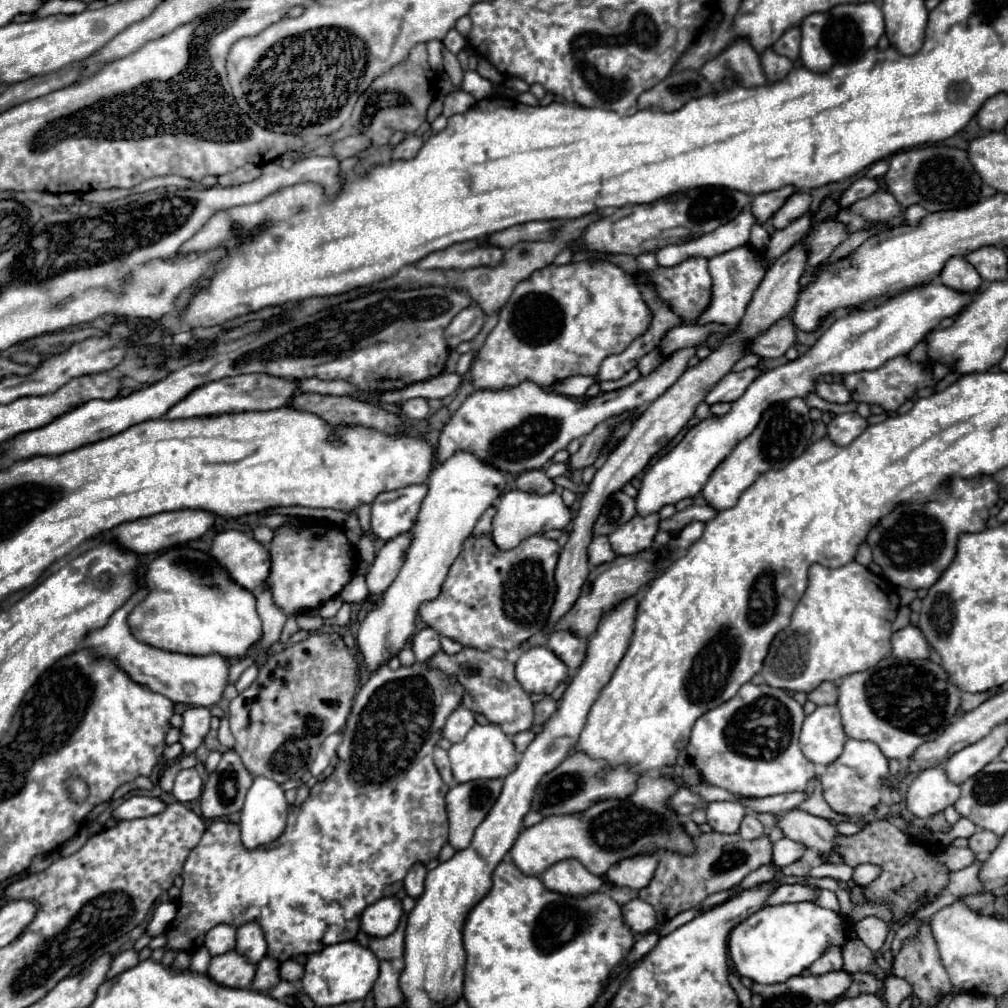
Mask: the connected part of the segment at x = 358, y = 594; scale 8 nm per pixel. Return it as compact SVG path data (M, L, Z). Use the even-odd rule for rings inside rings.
M355 574L353 580L343 588L343 594L341 598L345 602L359 602L363 598L367 598L367 586L363 584L365 582L365 576L363 574ZM361 582L361 584L359 584Z

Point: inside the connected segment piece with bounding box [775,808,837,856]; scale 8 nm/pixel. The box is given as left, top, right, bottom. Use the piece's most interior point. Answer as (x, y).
(816, 833)

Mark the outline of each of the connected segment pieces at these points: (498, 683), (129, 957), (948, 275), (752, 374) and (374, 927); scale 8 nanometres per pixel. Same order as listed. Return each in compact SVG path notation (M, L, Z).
M463 648L457 654L445 654L439 650L425 662L429 668L441 670L445 676L455 678L463 686L461 706L471 712L481 712L491 724L501 726L507 736L529 730L533 724L533 700L531 694L521 688L513 672L513 660L505 656L497 656L491 652L481 652L477 648Z
M135 950L121 952L121 954L111 962L111 968L109 968L109 972L107 972L107 980L111 980L111 978L119 976L121 972L137 966L137 962L139 962L139 960L137 960L137 952L135 952Z
M951 258L943 272L939 274L939 282L957 290L957 292L977 292L981 286L983 286L983 280L981 276L977 274L977 270L973 268L973 264L969 264L965 258Z
M745 368L741 372L729 372L727 376L723 376L707 394L705 402L707 404L717 404L717 402L735 402L739 400L745 390L749 388L749 384L761 376L759 368Z
M385 898L361 914L361 930L371 938L385 938L395 932L401 918L401 902L397 898Z

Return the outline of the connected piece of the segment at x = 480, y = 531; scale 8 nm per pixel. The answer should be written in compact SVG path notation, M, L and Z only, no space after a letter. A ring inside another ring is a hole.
M491 506L485 511L485 514L483 514L483 516L480 518L479 522L477 523L473 531L473 535L475 537L479 537L491 531L492 528L491 522L493 520L495 512L496 512L495 506Z

